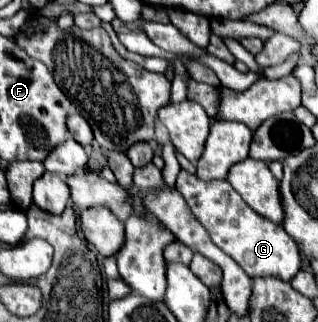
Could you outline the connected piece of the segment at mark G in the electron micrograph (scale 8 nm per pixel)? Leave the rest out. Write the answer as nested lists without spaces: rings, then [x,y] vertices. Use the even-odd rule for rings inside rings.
[[[180,171],[176,189],[186,197],[192,215],[204,225],[212,243],[228,253],[248,277],[276,275],[282,281],[292,281],[302,269],[302,257],[296,241],[284,233],[282,225],[276,225],[256,211],[244,205],[242,197],[228,185],[228,181],[202,181],[196,175]]]

